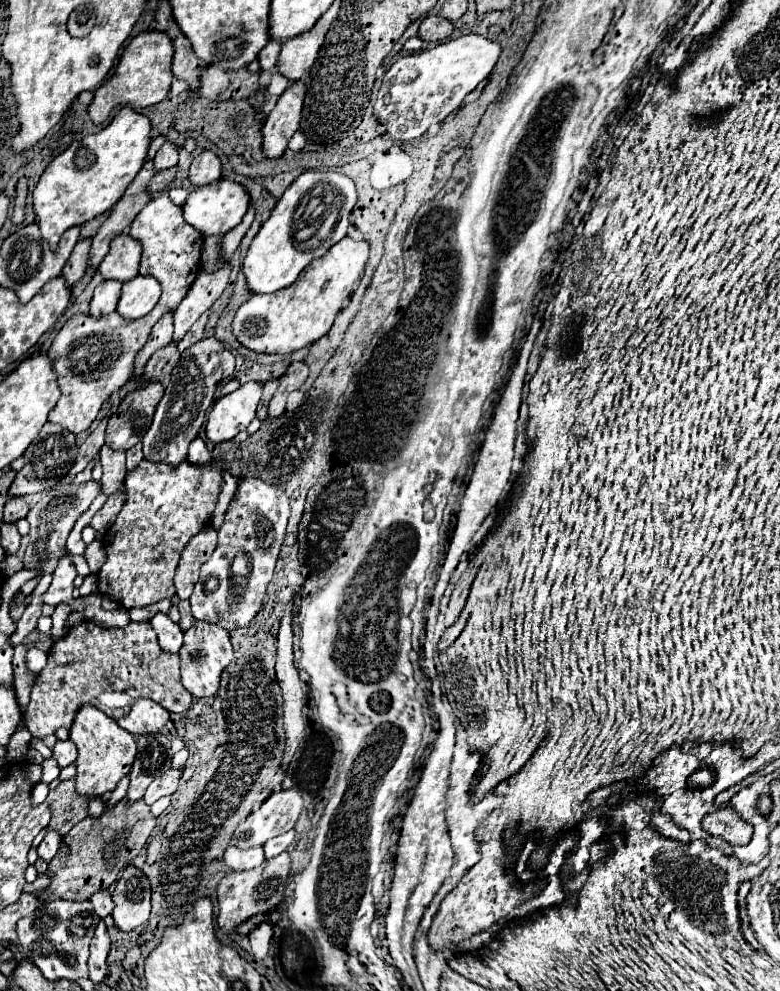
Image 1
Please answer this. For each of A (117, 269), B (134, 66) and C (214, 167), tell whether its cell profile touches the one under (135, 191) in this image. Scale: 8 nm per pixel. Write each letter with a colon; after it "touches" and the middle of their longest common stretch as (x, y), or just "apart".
A: touches (108, 248)
B: apart
C: apart

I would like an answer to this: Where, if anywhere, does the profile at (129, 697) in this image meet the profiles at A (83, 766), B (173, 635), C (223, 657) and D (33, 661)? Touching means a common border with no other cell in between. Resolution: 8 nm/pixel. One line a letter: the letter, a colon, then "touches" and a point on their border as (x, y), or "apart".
A: touches (96, 708)
B: touches (158, 641)
C: touches (180, 678)
D: touches (46, 662)

